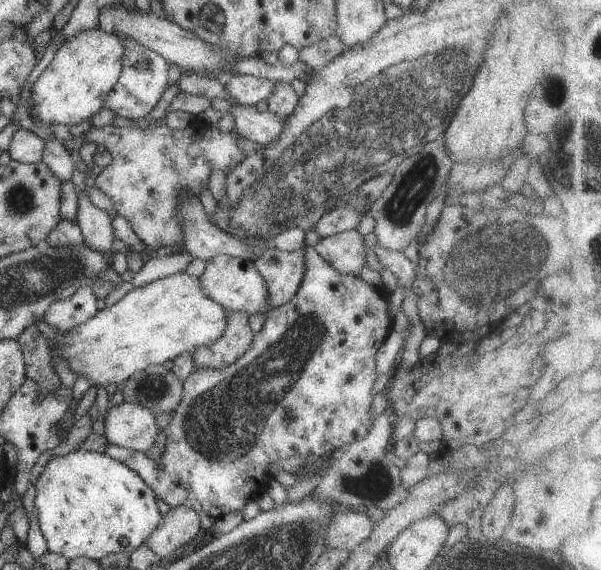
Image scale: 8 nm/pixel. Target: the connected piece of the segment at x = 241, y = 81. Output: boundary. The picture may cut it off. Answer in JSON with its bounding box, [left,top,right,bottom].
[224,74,275,106]

